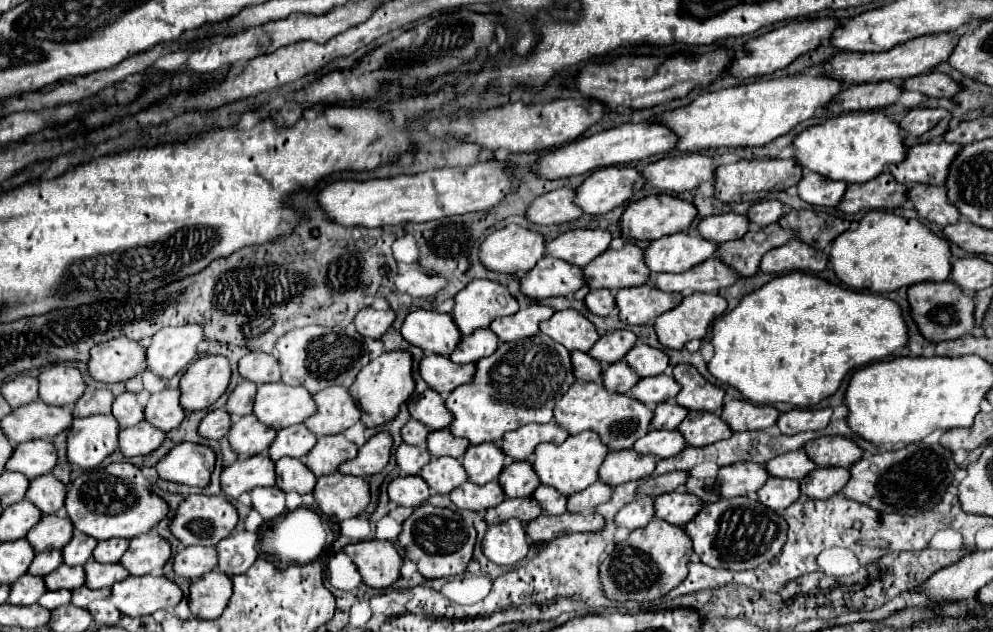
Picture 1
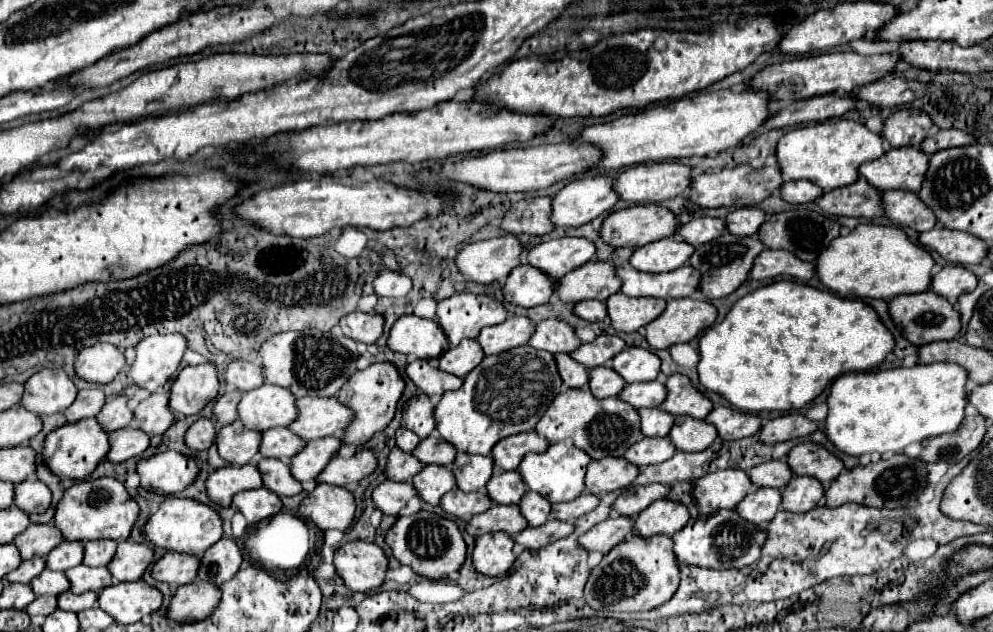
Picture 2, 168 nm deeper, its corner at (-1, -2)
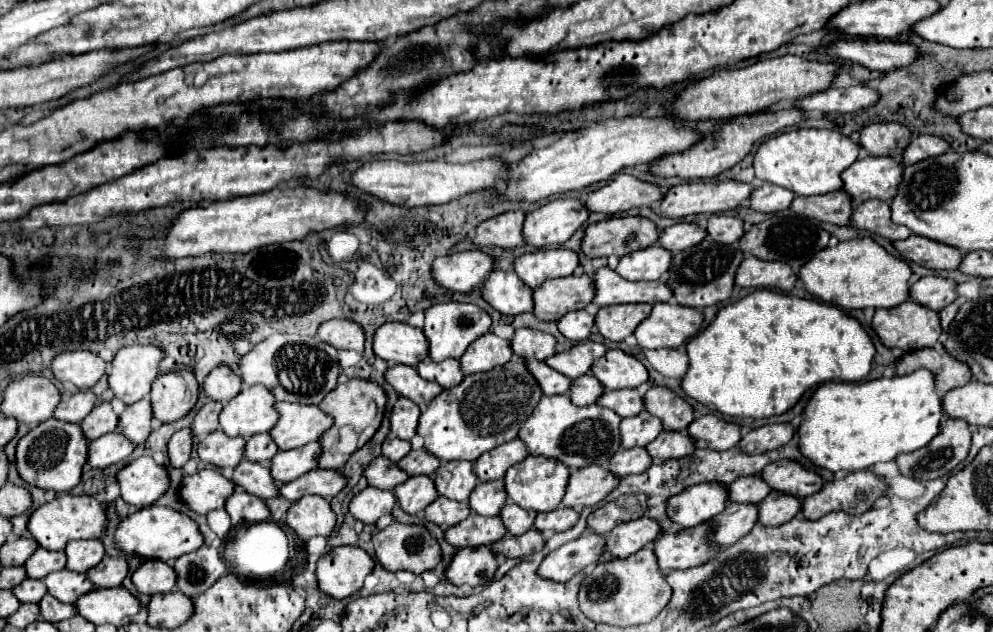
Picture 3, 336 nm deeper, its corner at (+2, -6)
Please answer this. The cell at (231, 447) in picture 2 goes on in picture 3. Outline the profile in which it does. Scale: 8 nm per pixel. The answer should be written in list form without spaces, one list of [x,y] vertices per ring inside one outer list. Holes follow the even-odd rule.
[[[216,430],[198,444],[198,454],[204,462],[218,468],[236,468],[244,458],[244,444],[242,436],[230,438],[226,432]]]

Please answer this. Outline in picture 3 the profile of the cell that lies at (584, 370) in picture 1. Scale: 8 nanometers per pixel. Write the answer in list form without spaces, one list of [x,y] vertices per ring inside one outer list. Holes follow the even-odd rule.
[[[526,360],[526,366],[542,386],[544,394],[568,394],[568,388],[572,384],[570,378],[564,378],[554,368],[548,368],[548,364],[542,360]]]

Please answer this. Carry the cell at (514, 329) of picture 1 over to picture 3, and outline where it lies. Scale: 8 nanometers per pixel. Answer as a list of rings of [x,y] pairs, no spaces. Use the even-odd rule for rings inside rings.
[[[488,332],[480,336],[480,340],[476,340],[476,344],[472,344],[472,348],[468,348],[468,352],[464,352],[464,356],[460,358],[462,372],[464,374],[488,372],[494,366],[502,366],[512,358],[510,350],[512,348],[508,340],[502,340],[494,332]]]

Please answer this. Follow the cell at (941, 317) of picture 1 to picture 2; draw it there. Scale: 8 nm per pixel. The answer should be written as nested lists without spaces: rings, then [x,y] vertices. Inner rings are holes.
[[[935,292],[895,296],[889,302],[889,314],[891,314],[893,324],[897,328],[901,328],[901,334],[905,336],[905,340],[913,346],[931,344],[937,340],[953,340],[961,330],[959,314],[955,312],[955,308],[947,300],[943,300],[941,296],[935,296]]]

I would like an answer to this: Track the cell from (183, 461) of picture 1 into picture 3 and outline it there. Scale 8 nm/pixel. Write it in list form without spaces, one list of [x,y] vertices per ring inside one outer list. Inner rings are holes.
[[[142,456],[126,464],[118,472],[120,496],[136,510],[152,506],[170,488],[170,476],[166,466],[160,466],[152,456]]]

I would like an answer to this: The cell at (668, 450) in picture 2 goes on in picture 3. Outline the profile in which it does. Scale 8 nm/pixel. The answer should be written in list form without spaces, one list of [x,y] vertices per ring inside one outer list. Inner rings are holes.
[[[624,448],[618,450],[610,460],[610,472],[618,478],[646,472],[652,466],[652,458],[646,448]]]

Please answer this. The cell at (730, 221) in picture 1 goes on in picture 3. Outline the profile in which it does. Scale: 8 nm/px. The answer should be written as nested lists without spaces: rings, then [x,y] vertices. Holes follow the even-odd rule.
[[[676,224],[666,228],[660,234],[660,244],[670,250],[670,252],[680,252],[684,248],[692,248],[696,244],[700,244],[700,240],[704,240],[708,236],[708,230],[698,226],[698,224]]]

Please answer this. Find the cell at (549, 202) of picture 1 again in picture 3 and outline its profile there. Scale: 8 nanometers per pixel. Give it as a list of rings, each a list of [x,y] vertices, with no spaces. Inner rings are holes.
[[[510,210],[498,214],[486,222],[482,222],[472,238],[478,246],[500,246],[500,248],[516,248],[524,244],[522,228],[524,228],[526,212]]]

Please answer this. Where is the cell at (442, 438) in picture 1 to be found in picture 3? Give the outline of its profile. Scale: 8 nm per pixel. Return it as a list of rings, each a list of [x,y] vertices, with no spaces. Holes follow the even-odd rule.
[[[424,448],[420,450],[412,450],[408,452],[408,456],[404,456],[398,466],[408,472],[410,476],[418,476],[418,474],[428,474],[432,476],[432,472],[436,472],[436,468],[440,466],[440,460],[436,460],[434,456],[428,456],[428,452],[424,452]]]

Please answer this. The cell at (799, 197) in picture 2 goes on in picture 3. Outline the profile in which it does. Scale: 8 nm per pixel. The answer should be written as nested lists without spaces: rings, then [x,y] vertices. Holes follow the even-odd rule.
[[[764,182],[760,188],[756,188],[750,196],[752,200],[752,208],[760,210],[760,212],[780,212],[786,210],[794,196],[792,192],[788,192],[788,188],[776,188],[774,184]]]

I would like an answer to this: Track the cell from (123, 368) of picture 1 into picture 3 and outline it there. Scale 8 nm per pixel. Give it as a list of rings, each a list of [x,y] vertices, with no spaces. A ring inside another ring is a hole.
[[[88,350],[64,352],[52,360],[52,372],[60,382],[70,382],[80,390],[92,388],[104,374],[106,362]]]

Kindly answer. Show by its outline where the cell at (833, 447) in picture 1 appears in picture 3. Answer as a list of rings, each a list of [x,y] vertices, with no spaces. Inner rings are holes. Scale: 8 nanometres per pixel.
[[[786,458],[768,464],[760,476],[772,486],[772,490],[786,492],[798,498],[812,496],[820,492],[824,486],[824,480],[820,474],[804,468],[800,462],[786,460]]]

